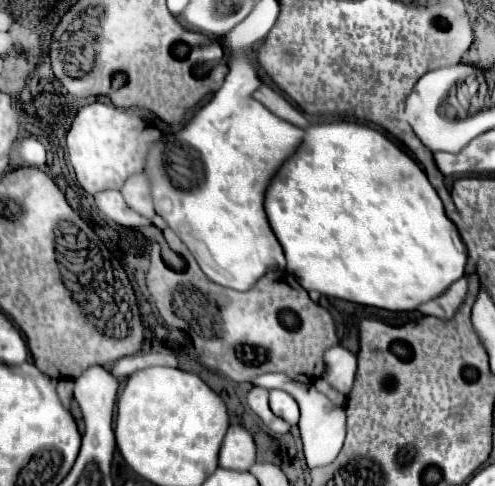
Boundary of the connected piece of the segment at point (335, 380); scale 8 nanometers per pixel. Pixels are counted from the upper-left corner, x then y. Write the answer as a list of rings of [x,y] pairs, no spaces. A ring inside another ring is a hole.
[[[337,344],[337,346],[331,346],[329,350],[325,350],[323,360],[325,360],[323,378],[335,390],[339,390],[341,394],[347,394],[353,386],[353,376],[357,372],[357,356],[351,350],[347,350],[345,346]]]

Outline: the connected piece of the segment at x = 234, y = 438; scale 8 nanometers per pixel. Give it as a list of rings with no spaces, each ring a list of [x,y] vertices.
[[[239,424],[229,426],[219,450],[219,466],[229,470],[247,470],[253,462],[255,462],[253,436]]]

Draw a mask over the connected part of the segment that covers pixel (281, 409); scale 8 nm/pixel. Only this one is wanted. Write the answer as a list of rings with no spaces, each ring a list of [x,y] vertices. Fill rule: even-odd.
[[[269,390],[269,406],[273,408],[273,412],[277,412],[277,416],[281,416],[291,426],[297,424],[299,406],[297,406],[295,398],[291,394],[287,394],[285,390]]]

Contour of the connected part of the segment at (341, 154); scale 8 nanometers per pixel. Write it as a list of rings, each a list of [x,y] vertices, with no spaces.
[[[323,122],[323,124],[313,124],[305,128],[305,136],[301,146],[295,150],[291,158],[283,162],[283,166],[277,170],[273,176],[267,192],[265,192],[265,214],[271,224],[271,230],[275,232],[277,240],[283,246],[285,258],[287,258],[287,272],[295,274],[299,284],[311,292],[319,292],[323,296],[331,298],[341,298],[349,302],[359,302],[363,306],[375,306],[383,310],[393,310],[393,312],[405,312],[405,310],[415,310],[419,304],[435,298],[439,292],[445,292],[449,284],[459,280],[465,274],[465,264],[467,264],[467,248],[455,228],[455,224],[445,216],[443,202],[437,196],[435,188],[427,180],[425,172],[417,166],[413,158],[409,158],[401,148],[397,148],[387,136],[381,132],[357,124],[357,122]]]

